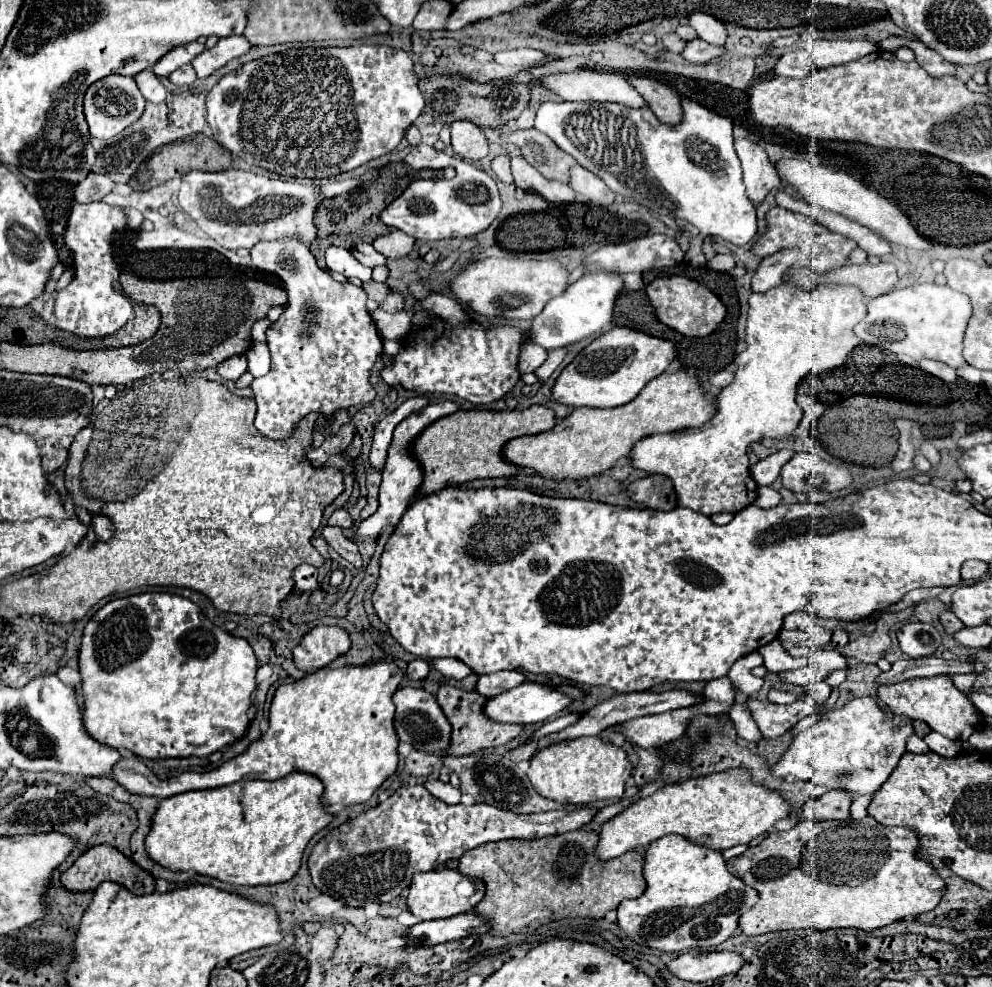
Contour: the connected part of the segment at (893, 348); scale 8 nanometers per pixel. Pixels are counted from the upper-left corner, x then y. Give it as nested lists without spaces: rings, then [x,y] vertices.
[[[923,283],[905,289],[893,289],[869,301],[867,317],[855,327],[855,337],[869,339],[869,331],[877,331],[881,347],[891,353],[905,353],[913,359],[935,359],[953,369],[967,365],[963,359],[963,335],[971,317],[969,297],[947,285]]]

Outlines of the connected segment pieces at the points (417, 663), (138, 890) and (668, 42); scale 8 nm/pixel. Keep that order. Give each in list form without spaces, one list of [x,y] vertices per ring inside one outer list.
[[[415,659],[407,665],[407,677],[413,679],[413,681],[419,681],[419,679],[425,679],[429,673],[429,663],[423,661],[423,659]]]
[[[97,845],[97,847],[87,849],[65,873],[61,873],[61,885],[65,889],[69,889],[71,893],[93,891],[103,881],[119,883],[125,889],[129,889],[131,893],[135,893],[135,895],[145,895],[145,893],[153,893],[155,891],[155,879],[147,871],[137,867],[131,859],[127,859],[121,851],[111,847],[111,845]]]
[[[667,33],[667,35],[663,37],[663,43],[665,43],[665,47],[667,47],[669,51],[673,51],[673,53],[681,53],[681,51],[685,49],[685,45],[687,45],[677,33]]]

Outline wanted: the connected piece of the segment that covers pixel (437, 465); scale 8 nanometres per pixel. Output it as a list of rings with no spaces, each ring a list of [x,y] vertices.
[[[531,405],[527,409],[515,411],[489,411],[489,409],[469,409],[457,411],[453,415],[441,417],[419,433],[411,443],[411,453],[423,469],[423,481],[419,485],[419,495],[431,495],[451,485],[461,485],[465,481],[485,479],[485,477],[505,477],[515,475],[519,469],[509,465],[501,449],[503,445],[521,435],[537,435],[553,429],[555,413],[545,405]]]

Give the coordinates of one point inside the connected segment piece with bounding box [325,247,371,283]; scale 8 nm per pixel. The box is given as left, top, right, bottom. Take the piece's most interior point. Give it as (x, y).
(340, 260)

